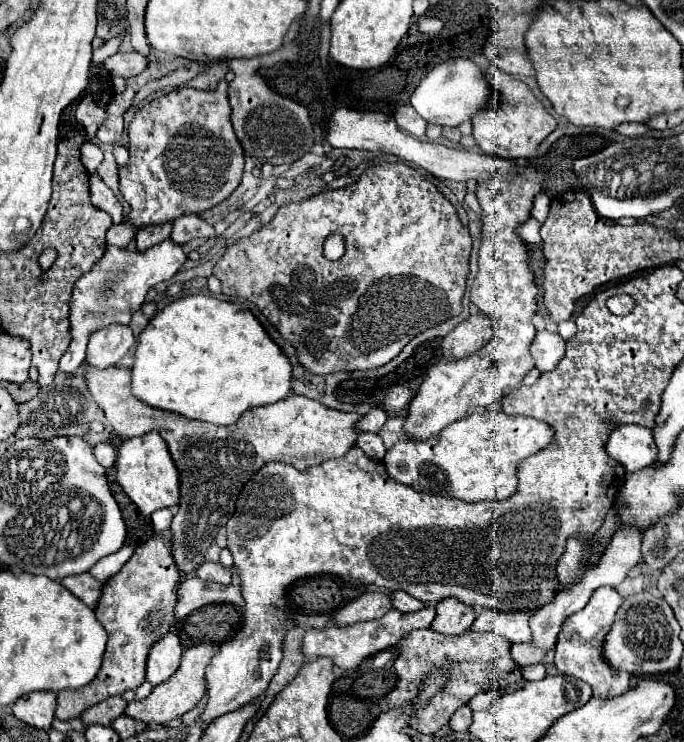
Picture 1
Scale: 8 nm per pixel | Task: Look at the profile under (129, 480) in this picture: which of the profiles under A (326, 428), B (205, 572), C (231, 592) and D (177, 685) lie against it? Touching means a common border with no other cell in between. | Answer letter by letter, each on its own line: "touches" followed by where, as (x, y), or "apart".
A: touches (146, 433)
B: apart
C: apart
D: apart

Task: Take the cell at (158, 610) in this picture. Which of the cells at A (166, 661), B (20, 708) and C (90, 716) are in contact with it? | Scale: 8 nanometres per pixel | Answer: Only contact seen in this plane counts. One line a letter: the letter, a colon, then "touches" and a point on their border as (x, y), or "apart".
A: touches (150, 649)
B: touches (55, 705)
C: touches (98, 703)

